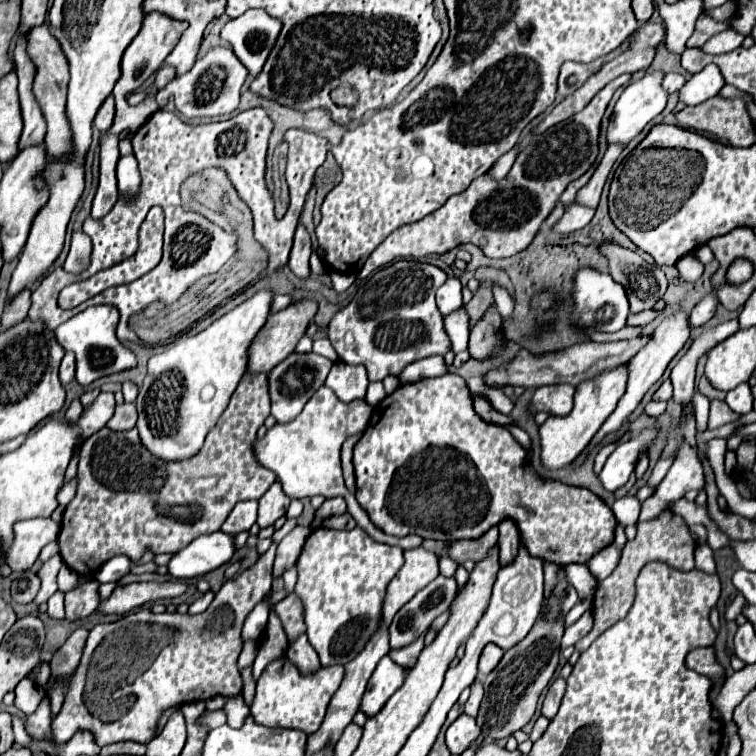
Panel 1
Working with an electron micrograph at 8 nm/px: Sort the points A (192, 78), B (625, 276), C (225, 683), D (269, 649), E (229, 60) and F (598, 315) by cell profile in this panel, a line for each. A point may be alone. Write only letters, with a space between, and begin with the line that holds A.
A E
B
C
D
F

